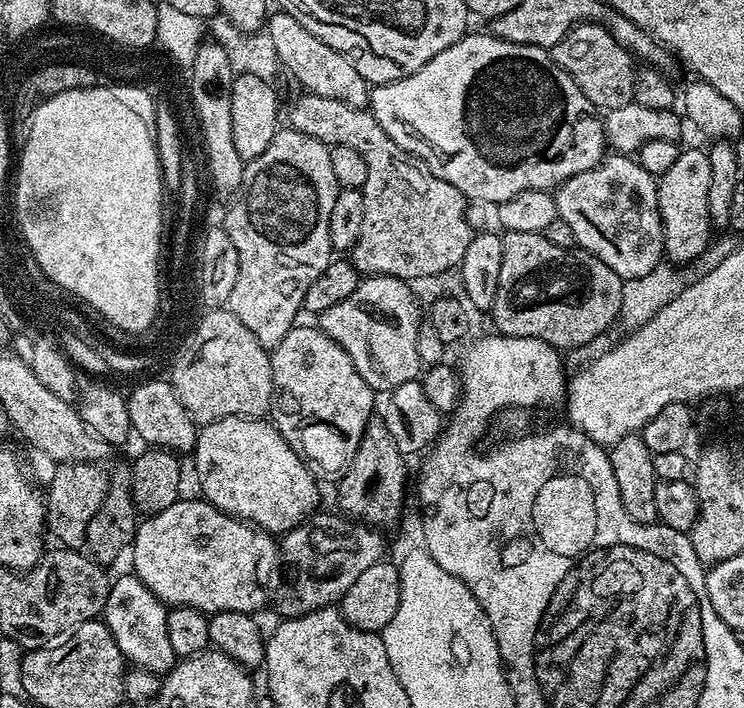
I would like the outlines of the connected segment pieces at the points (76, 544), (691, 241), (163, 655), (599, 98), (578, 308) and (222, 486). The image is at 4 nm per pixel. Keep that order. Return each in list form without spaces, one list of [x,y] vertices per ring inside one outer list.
[[[66,462],[53,467],[52,481],[46,488],[46,528],[56,539],[57,545],[77,550],[85,547],[86,526],[90,526],[90,518],[98,514],[98,506],[102,506],[102,498],[106,498],[109,469],[100,464],[90,462]]]
[[[685,147],[674,166],[658,177],[658,210],[664,227],[664,251],[674,265],[689,263],[698,258],[714,239],[710,216],[710,158],[701,148]]]
[[[126,572],[117,579],[115,577],[109,585],[102,620],[118,643],[125,661],[133,667],[150,670],[162,676],[170,672],[178,662],[178,657],[171,649],[170,638],[167,637],[167,617],[167,605],[161,603],[153,591],[135,576],[135,573]]]
[[[591,22],[577,24],[550,51],[552,61],[578,82],[578,90],[582,90],[598,110],[626,106],[633,101],[637,61],[602,25]]]
[[[504,232],[502,236],[502,271],[498,274],[498,294],[490,316],[496,323],[495,331],[502,336],[538,338],[558,350],[575,350],[591,340],[605,335],[608,327],[617,323],[622,306],[624,281],[606,262],[592,252],[579,247],[554,246],[542,232]]]
[[[231,416],[203,425],[196,434],[195,456],[199,495],[227,516],[245,521],[262,532],[283,534],[298,528],[319,509],[316,507],[320,504],[320,492],[316,489],[315,478],[308,473],[309,465],[289,446],[286,438],[282,438],[276,425],[267,419]]]

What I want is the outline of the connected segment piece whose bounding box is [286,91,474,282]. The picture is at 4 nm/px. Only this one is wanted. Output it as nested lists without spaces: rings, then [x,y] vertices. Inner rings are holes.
[[[301,91],[286,104],[286,124],[295,132],[310,134],[329,146],[350,146],[366,161],[363,186],[362,234],[350,250],[350,262],[361,274],[393,276],[417,282],[423,276],[459,269],[474,235],[468,221],[469,201],[450,182],[428,171],[411,156],[378,122],[368,108],[346,106],[338,98],[322,98]]]

